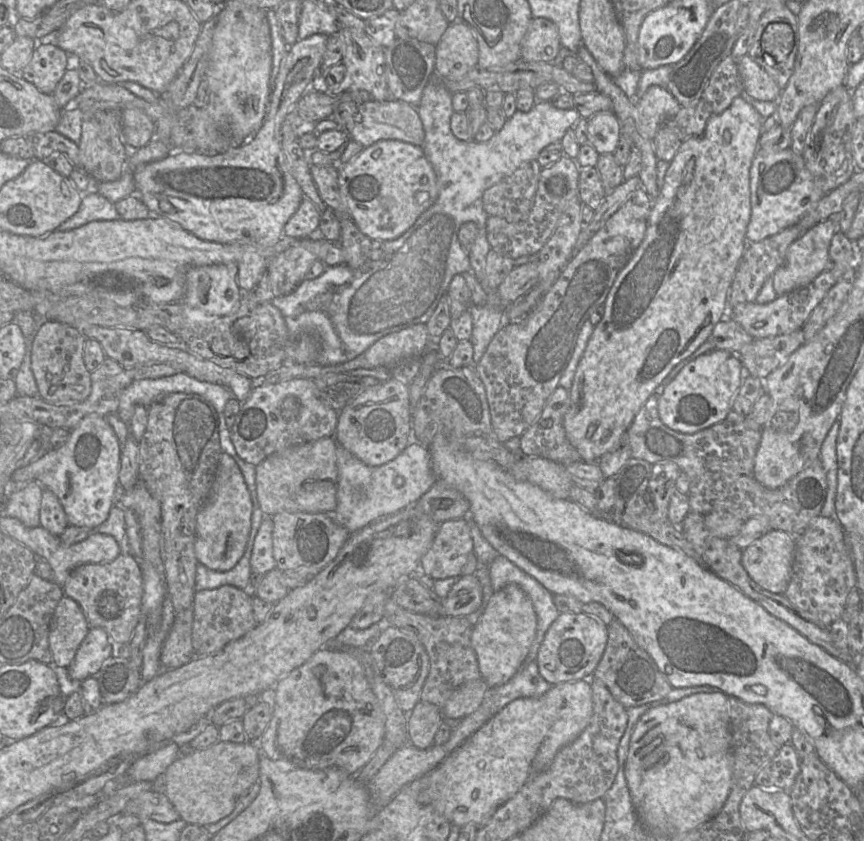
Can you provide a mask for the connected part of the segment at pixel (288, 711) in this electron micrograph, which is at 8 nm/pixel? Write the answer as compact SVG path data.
M319 649L304 664L282 677L274 689L276 698L271 720L258 741L262 753L274 761L310 770L338 767L356 775L384 741L385 716L360 662L345 651Z

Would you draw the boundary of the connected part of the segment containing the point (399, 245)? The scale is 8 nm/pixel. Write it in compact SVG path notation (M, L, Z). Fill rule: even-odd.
M436 71L423 89L417 111L424 129L423 151L437 176L438 198L434 204L400 237L393 240L373 240L372 243L381 243L379 259L367 261L355 270L344 264L327 266L319 277L303 280L290 294L274 298L270 302L282 313L290 338L297 338L299 334L317 337L320 344L317 365L331 366L348 362L386 335L417 324L426 324L456 274L469 271L471 267L475 277L481 282L485 273L486 257L491 250L486 234L489 215L483 206L483 193L512 174L524 162L536 160L546 146L561 142L566 131L582 118L575 108L558 109L550 101L537 101L528 112L517 110L488 141L462 141L451 131L451 116L454 113L452 93L442 84ZM467 220L478 225L479 233L470 249L465 252L459 242L458 232Z

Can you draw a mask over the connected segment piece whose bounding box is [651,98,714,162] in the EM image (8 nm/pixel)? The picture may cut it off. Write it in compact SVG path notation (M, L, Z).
M704 98L695 106L681 107L659 127L651 140L657 158L671 162L686 140L703 134L713 114L711 105Z

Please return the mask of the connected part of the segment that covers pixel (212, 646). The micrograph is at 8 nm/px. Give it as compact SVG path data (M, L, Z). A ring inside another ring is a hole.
M223 585L214 589L197 590L194 595L191 642L194 654L208 656L220 652L227 644L243 637L258 623L252 608L251 590Z

